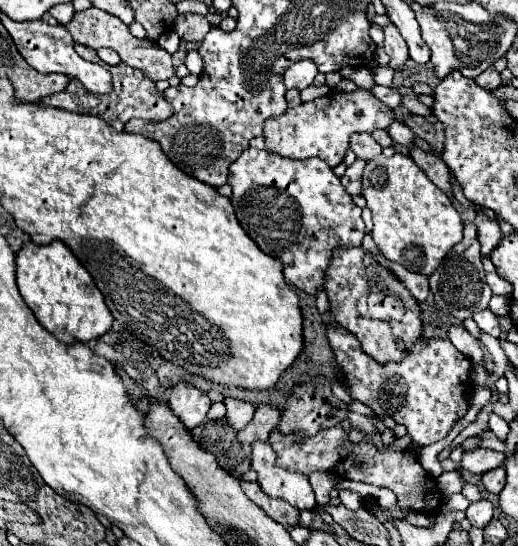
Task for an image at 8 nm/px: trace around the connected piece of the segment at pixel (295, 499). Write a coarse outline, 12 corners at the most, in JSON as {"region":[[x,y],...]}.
{"region":[[253,442],[251,468],[271,498],[313,510],[315,494],[301,472],[277,466],[269,442]]}

